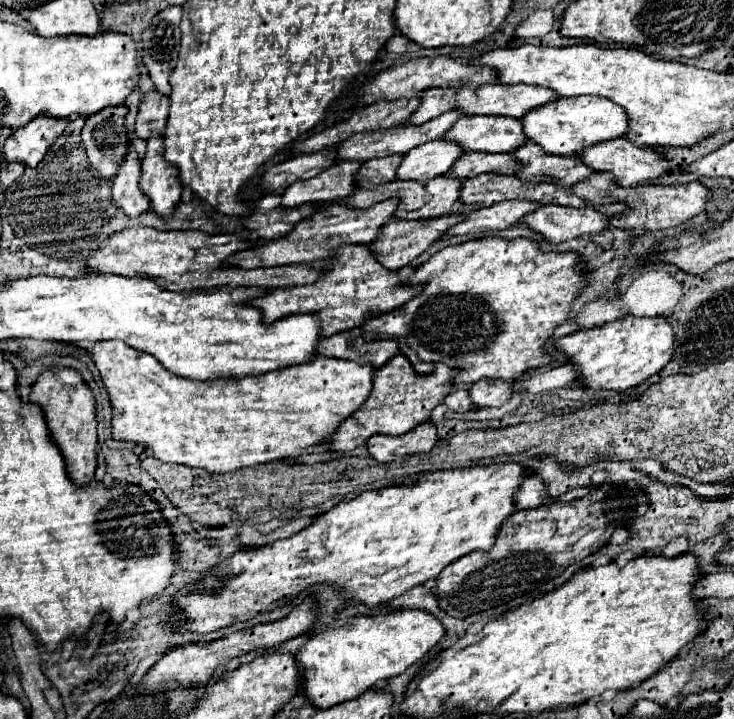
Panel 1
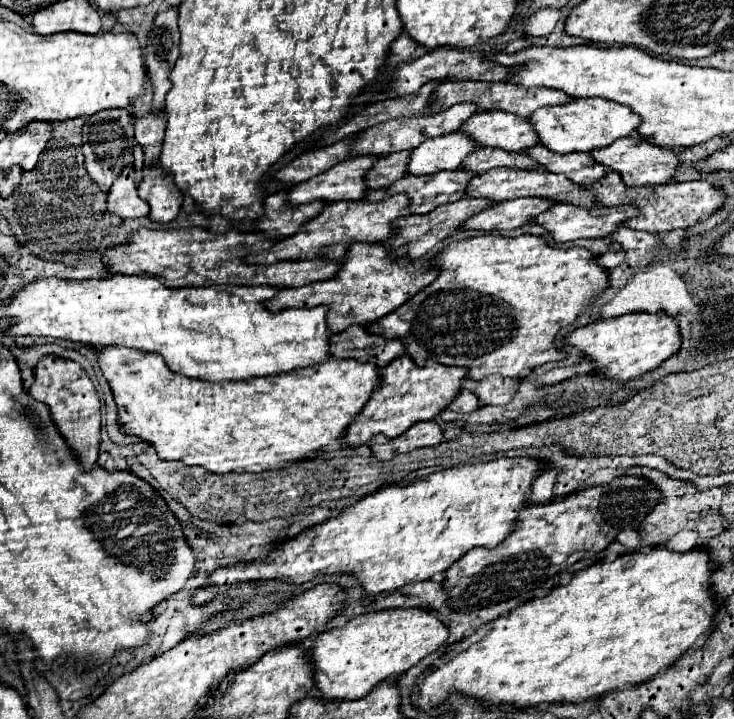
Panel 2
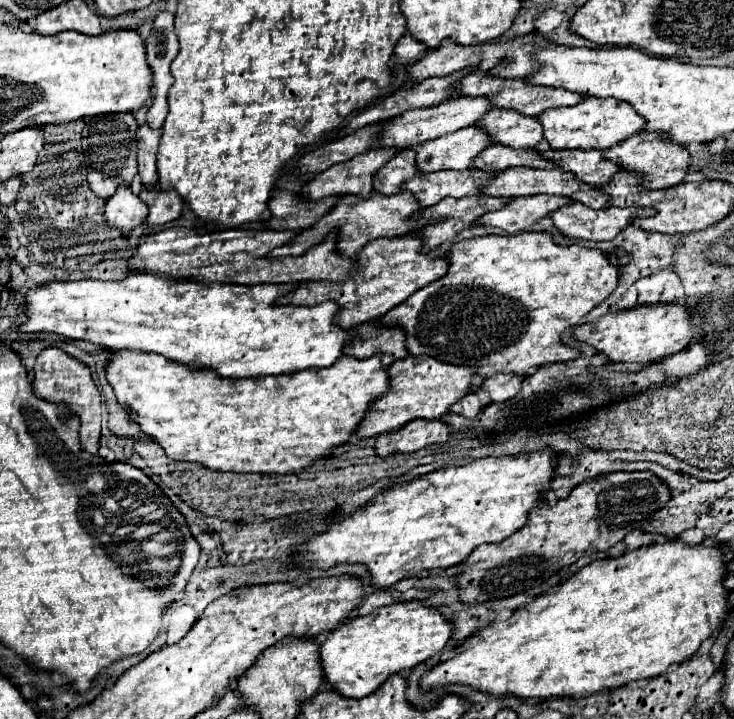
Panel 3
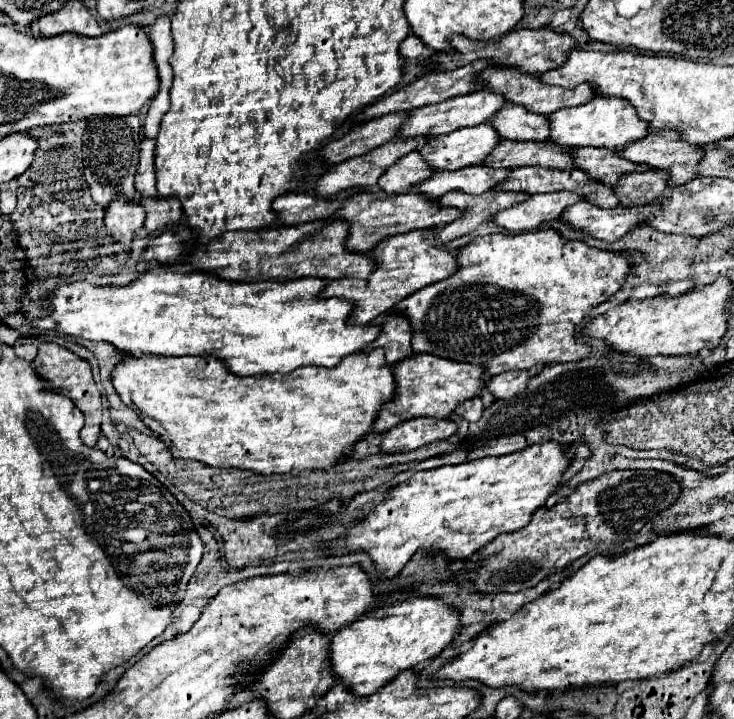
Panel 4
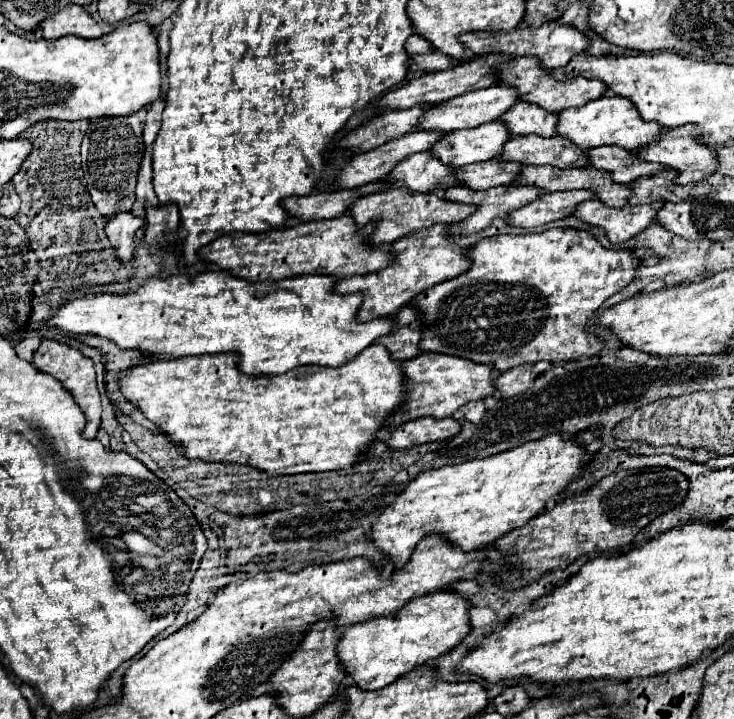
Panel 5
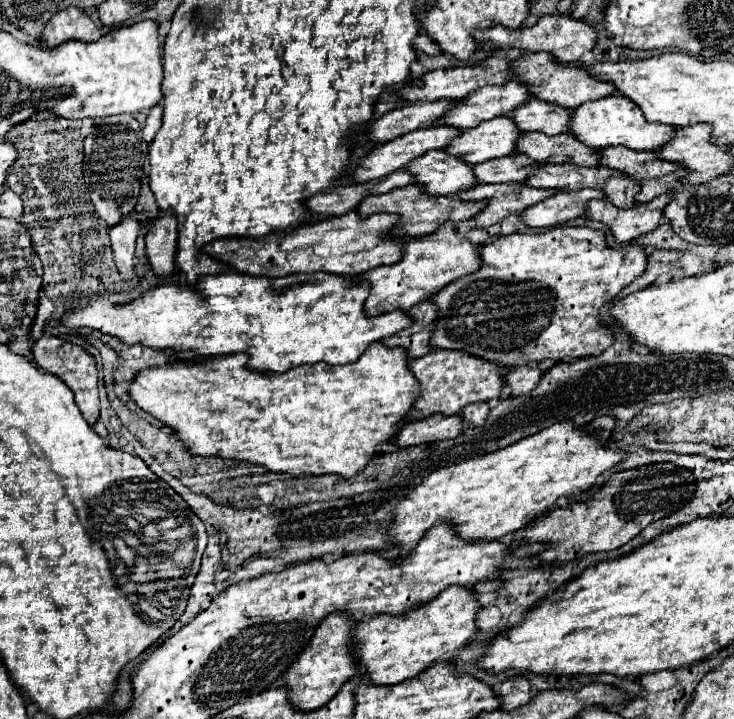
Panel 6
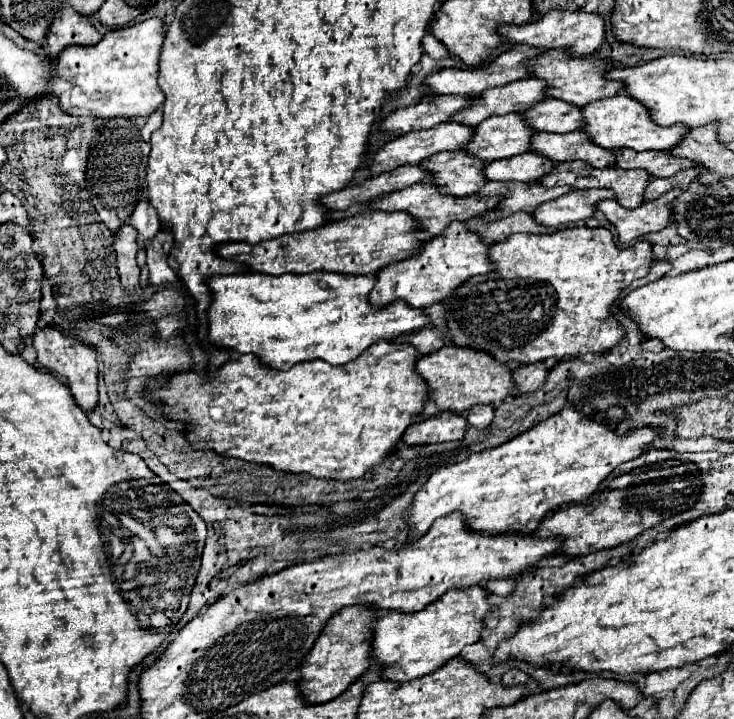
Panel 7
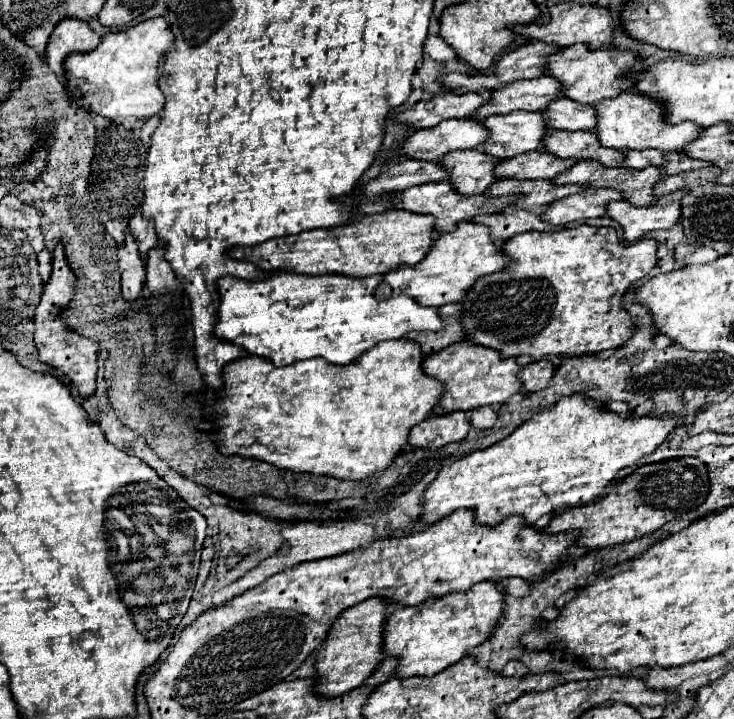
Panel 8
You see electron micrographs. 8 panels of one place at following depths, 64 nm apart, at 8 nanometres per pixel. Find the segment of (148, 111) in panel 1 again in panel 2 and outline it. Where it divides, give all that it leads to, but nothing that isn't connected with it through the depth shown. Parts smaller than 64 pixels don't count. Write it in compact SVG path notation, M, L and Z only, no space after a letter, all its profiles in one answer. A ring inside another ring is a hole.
M148 112L144 118L134 122L134 136L144 146L146 164L158 162L162 138L164 138L164 128L166 128L166 114L164 112L160 112L160 114Z

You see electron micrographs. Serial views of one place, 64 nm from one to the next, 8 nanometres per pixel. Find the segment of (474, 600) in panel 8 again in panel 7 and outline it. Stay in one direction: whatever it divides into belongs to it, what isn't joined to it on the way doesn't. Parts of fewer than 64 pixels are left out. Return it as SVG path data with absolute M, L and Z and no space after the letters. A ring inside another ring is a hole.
M470 586L470 588L452 588L444 596L440 596L436 602L428 604L424 610L414 614L402 614L402 612L388 612L372 626L372 658L380 662L382 666L382 678L394 680L394 682L408 682L420 676L426 676L428 672L434 672L450 658L460 656L462 648L468 644L474 644L480 640L480 632L484 628L484 618L492 610L488 604L488 592L482 586Z

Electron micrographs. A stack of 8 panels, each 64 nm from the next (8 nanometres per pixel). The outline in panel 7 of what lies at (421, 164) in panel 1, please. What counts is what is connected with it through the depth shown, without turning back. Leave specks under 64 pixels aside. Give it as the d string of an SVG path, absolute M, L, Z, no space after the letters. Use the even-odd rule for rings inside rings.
M520 114L490 116L476 126L472 140L462 150L484 162L502 160L526 152L532 132Z

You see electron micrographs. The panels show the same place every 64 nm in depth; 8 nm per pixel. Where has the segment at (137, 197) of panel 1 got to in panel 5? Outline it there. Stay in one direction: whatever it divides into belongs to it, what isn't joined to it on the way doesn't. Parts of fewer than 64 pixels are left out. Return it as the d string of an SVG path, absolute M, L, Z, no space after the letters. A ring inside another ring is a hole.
M116 210L114 216L106 220L106 236L112 242L114 250L118 252L122 262L130 262L134 254L134 234L138 228L142 228L142 218L134 216L126 210Z

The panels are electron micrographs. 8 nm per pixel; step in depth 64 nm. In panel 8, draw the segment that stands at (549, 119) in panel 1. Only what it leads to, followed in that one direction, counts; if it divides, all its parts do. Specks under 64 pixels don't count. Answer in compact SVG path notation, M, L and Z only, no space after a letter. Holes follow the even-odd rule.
M622 92L616 98L600 100L594 104L596 110L596 136L602 146L616 150L680 150L688 140L696 140L696 132L700 132L698 124L682 122L678 126L664 122L664 108L656 104L656 100L648 100L646 96L638 96L636 92Z

